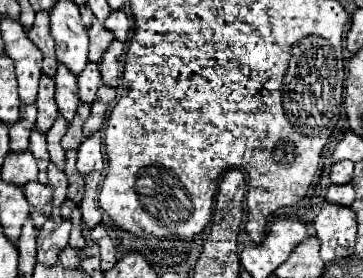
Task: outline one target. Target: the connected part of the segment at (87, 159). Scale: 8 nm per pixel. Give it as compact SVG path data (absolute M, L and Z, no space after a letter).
M101 133L89 135L81 145L79 145L79 159L77 159L77 169L79 173L87 175L91 171L101 171L103 169L103 141Z

